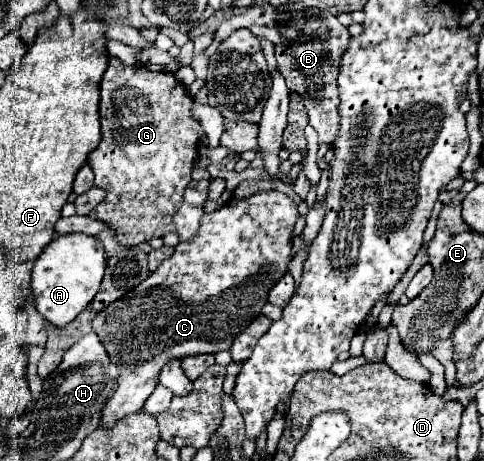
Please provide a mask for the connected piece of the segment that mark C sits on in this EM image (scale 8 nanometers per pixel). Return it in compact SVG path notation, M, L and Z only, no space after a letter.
M266 191L246 199L232 197L214 213L204 213L200 231L194 239L190 239L190 243L178 243L174 255L166 259L148 279L144 279L138 287L96 315L92 329L102 339L112 363L120 367L118 389L102 409L100 423L104 429L112 429L118 419L142 411L144 401L150 397L158 383L160 369L170 359L184 359L188 355L218 353L230 349L236 335L260 315L260 309L268 301L268 291L288 271L286 267L290 263L292 251L290 239L296 219L298 205L284 193Z

